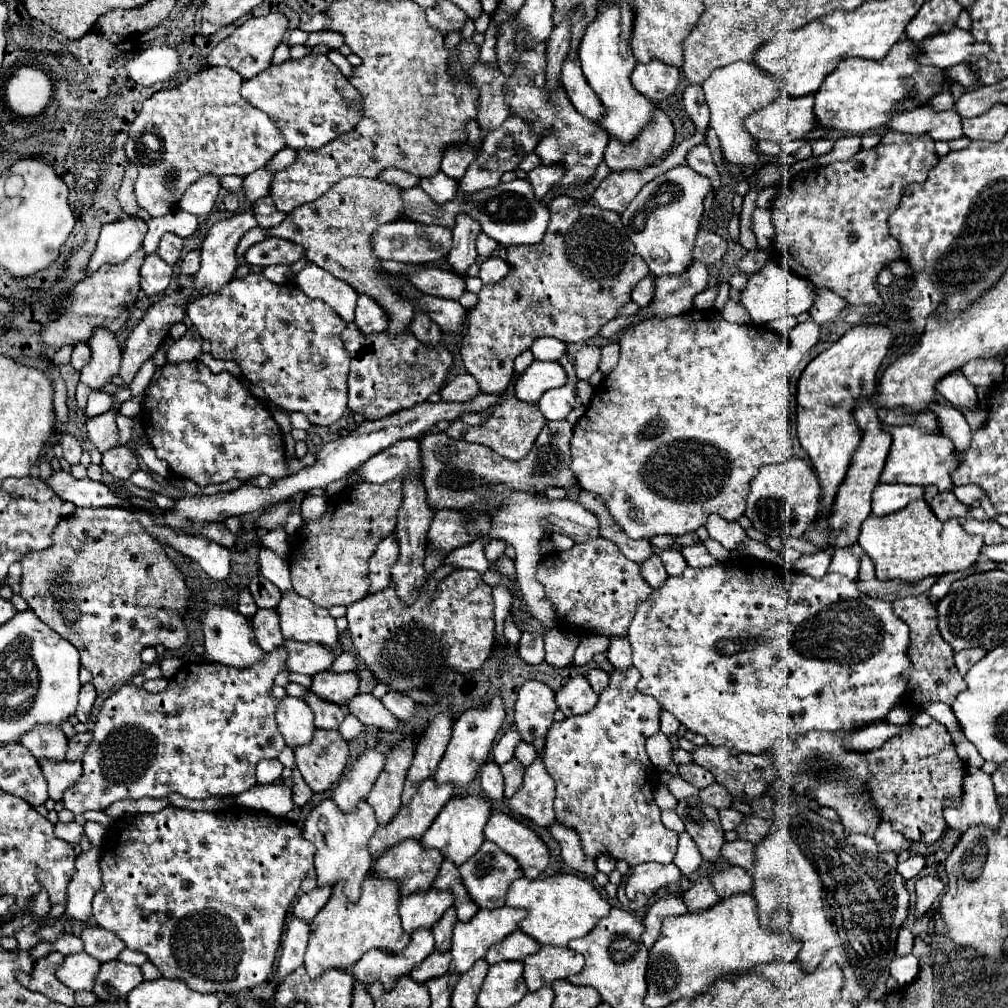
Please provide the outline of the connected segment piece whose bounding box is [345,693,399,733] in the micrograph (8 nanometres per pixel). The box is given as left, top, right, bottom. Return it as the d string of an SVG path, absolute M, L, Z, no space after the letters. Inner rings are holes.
M359 693L355 695L351 701L345 703L345 707L349 709L349 713L353 713L361 723L365 725L373 725L379 727L381 731L397 731L399 727L399 719L393 717L389 713L389 709L385 709L385 705L379 699L373 699L367 693Z

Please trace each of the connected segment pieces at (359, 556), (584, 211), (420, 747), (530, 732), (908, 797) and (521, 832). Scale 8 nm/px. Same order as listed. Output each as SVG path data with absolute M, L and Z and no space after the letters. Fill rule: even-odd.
M389 481L383 485L361 483L357 487L345 487L329 501L329 513L321 521L303 521L305 545L297 547L297 555L291 555L291 583L295 593L311 599L319 607L351 605L367 595L369 579L363 577L369 557L375 553L381 539L395 531L397 513L403 505L401 481Z
M557 195L549 201L551 221L545 237L537 245L509 247L509 273L495 285L483 285L479 303L469 309L467 333L461 341L461 355L467 371L477 379L483 393L505 393L513 379L513 361L527 351L539 337L555 337L565 343L587 341L599 327L619 315L619 309L631 303L633 287L649 275L649 267L635 253L635 245L625 237L621 215L601 209L593 201L575 201L569 195Z
M445 713L445 715L437 715L429 729L425 731L425 735L421 737L421 741L417 743L417 749L415 749L415 757L413 757L413 763L409 767L409 773L407 773L407 779L405 779L405 789L403 789L403 795L401 795L401 803L407 805L413 795L417 793L419 785L425 781L425 779L431 779L437 771L437 765L447 749L447 743L451 739L451 717Z
M525 681L515 703L515 725L525 743L541 745L557 711L555 693L539 681Z
M933 721L927 727L919 727L915 723L907 723L901 727L901 733L891 737L879 749L865 751L863 755L869 763L869 801L875 809L881 811L881 819L893 823L893 829L903 833L907 839L917 843L935 843L945 831L943 811L949 805L959 805L963 795L963 777L965 777L965 763L955 751L955 743L945 725Z
M493 813L485 825L485 839L509 853L527 879L537 879L547 863L549 851L545 843L523 823L505 813Z

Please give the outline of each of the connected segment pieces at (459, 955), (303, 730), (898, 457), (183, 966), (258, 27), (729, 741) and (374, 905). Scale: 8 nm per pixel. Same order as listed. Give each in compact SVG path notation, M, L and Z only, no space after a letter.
M499 907L499 909L479 909L477 915L467 921L467 923L457 923L453 929L453 939L451 939L451 965L449 973L465 973L469 971L479 959L485 957L487 949L499 941L503 941L507 935L517 931L517 923L525 919L525 909L515 909L515 907Z
M285 697L277 707L277 725L285 739L285 745L297 749L301 745L309 745L315 733L315 715L303 699Z
M899 425L885 429L891 433L893 443L887 457L885 471L881 473L881 483L907 483L907 485L935 485L939 491L953 489L951 473L957 469L959 461L953 443L943 437L943 433L925 433L921 427Z
M165 807L159 813L137 813L131 817L123 817L115 821L109 827L107 843L103 845L101 853L101 873L103 873L103 891L93 897L93 917L99 923L99 927L113 931L125 947L133 951L141 951L149 957L149 961L161 971L167 979L181 979L191 989L201 993L239 993L243 989L251 989L259 983L263 983L273 969L273 961L281 943L281 933L285 927L287 909L291 907L293 899L299 893L301 881L307 877L307 873L313 869L313 843L309 843L303 837L301 827L295 823L289 823L287 819L257 813L257 811L245 811L239 807L231 807L227 811L207 813L207 811L189 811L189 809L177 809L177 807Z
M269 13L263 17L251 17L247 19L243 25L239 25L233 35L229 35L227 39L223 39L207 57L209 65L225 65L231 69L237 69L243 79L255 77L257 73L261 73L263 69L267 69L271 65L271 57L275 47L283 41L283 35L289 29L289 19L285 13Z
M745 557L745 565L719 563L709 569L687 567L683 575L669 577L665 585L655 589L653 595L639 605L629 625L629 641L633 647L633 665L641 673L637 689L643 695L653 695L665 711L673 713L681 721L681 725L685 725L689 731L703 735L709 741L709 745L713 747L723 745L733 755L739 753L759 755L773 749L777 739L799 737L809 731L841 731L883 721L887 713L897 703L901 703L907 689L907 679L903 677L903 671L911 665L907 655L909 627L893 613L891 601L881 601L879 597L869 595L860 597L855 581L837 573L826 574L820 579L820 583L817 583L817 579L803 575L799 571L775 571L773 567L753 557Z
M367 877L357 903L351 903L345 897L341 885L335 885L331 899L321 909L321 913L317 913L311 925L311 937L305 953L305 969L309 977L317 979L329 969L347 971L361 959L361 955L371 949L401 953L409 945L411 937L401 927L397 905L399 897L397 885L393 885L393 881L373 881L373 877Z

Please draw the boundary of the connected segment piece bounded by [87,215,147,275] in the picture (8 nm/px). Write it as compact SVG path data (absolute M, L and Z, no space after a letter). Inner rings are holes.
M137 215L105 223L97 241L97 249L87 265L87 273L91 275L103 263L117 263L119 259L129 259L143 245L145 233L147 223Z

